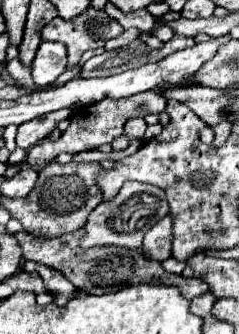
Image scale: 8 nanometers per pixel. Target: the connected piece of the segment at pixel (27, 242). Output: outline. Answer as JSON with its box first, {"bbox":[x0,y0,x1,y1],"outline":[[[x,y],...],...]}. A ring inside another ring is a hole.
{"bbox":[17,229,209,299],"outline":[[[77,229],[73,233],[67,233],[65,237],[55,237],[55,239],[45,239],[45,237],[33,237],[31,233],[17,233],[17,241],[23,247],[23,259],[31,259],[37,263],[43,263],[47,267],[53,267],[61,271],[77,289],[91,289],[99,285],[115,285],[115,283],[159,283],[159,285],[177,285],[181,289],[181,295],[187,299],[193,299],[195,295],[209,293],[209,287],[205,281],[189,281],[181,275],[171,275],[167,273],[161,263],[143,259],[137,249],[121,249],[115,245],[99,245],[93,249],[81,249],[81,233],[85,229]]]}

